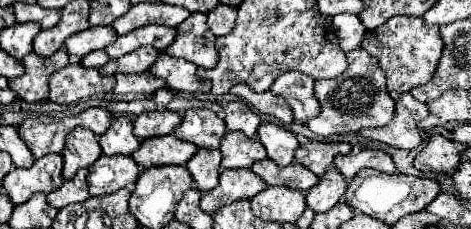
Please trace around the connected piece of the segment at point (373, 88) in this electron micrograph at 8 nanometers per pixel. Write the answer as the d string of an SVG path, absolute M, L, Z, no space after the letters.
M354 49L348 55L348 69L328 81L316 81L314 91L320 103L320 115L310 119L306 125L318 137L356 133L364 127L384 127L394 113L394 99L386 91L386 75L364 49Z

